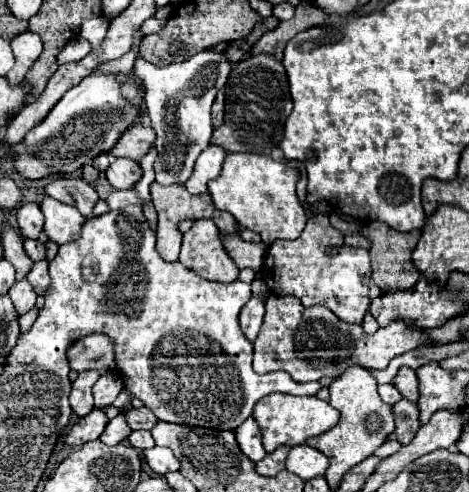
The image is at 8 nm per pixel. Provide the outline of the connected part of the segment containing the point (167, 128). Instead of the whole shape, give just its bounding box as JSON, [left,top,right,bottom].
[132,30,232,186]

